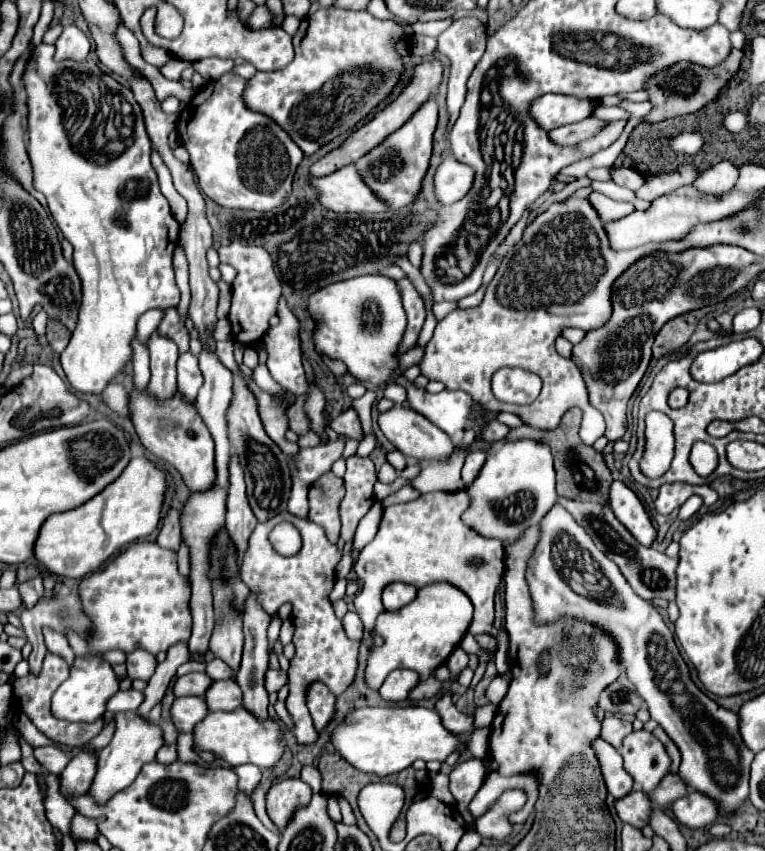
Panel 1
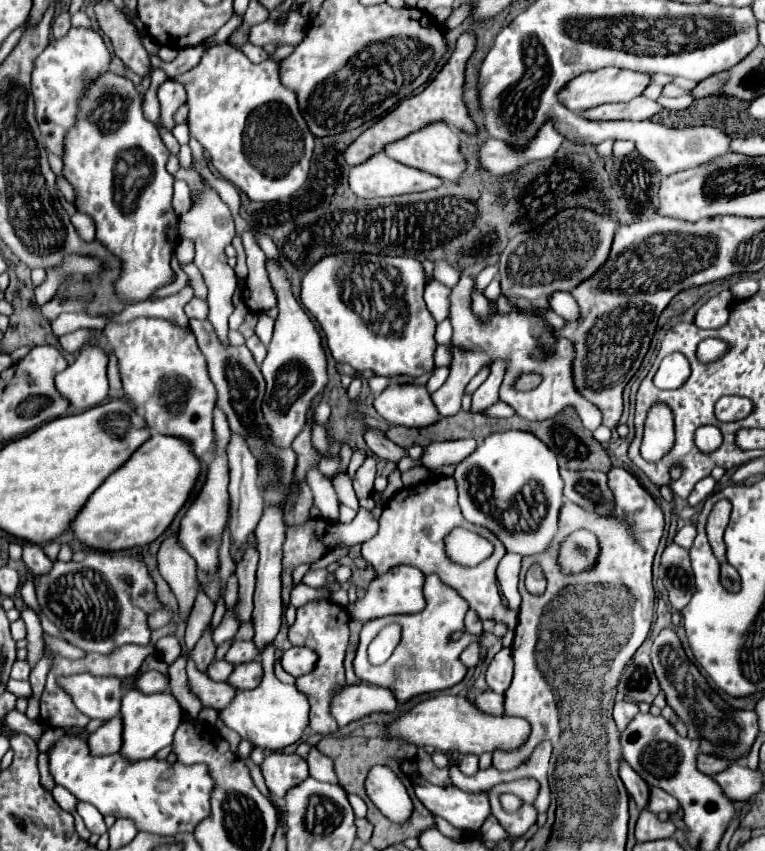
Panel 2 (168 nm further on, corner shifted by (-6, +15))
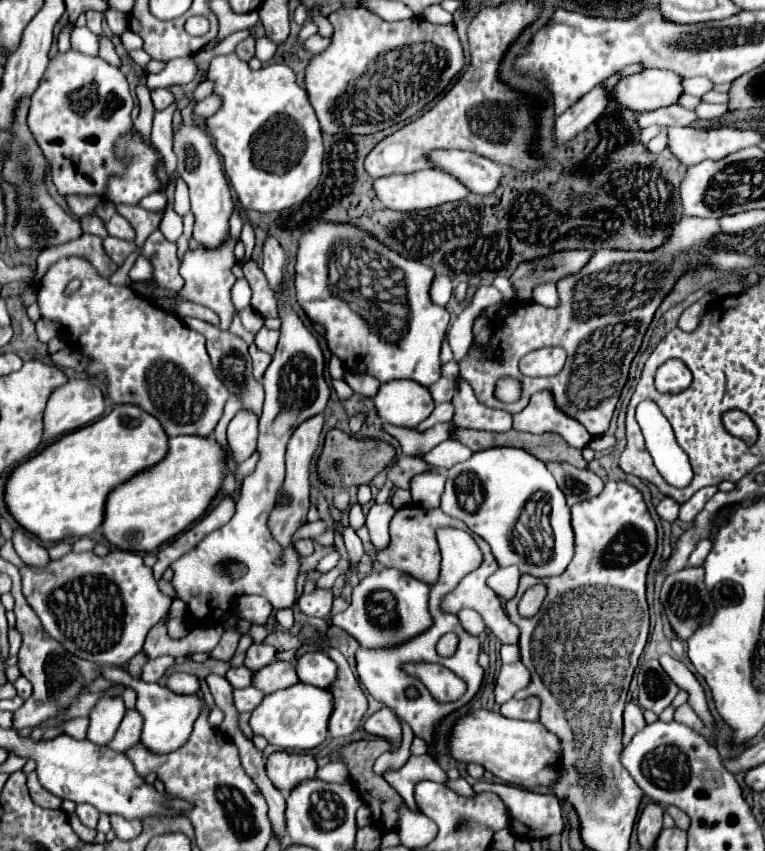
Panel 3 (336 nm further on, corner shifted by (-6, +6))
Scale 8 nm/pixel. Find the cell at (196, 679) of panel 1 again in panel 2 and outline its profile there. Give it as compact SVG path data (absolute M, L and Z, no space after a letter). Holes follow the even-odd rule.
M214 660L214 662L210 664L208 676L210 676L212 680L216 680L216 682L226 682L228 676L232 674L232 670L234 670L234 664L230 664L230 662L226 662L226 660Z

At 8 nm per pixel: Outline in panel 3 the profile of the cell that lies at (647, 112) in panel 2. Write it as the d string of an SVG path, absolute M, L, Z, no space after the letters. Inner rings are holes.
M668 105L668 107L660 107L654 111L644 111L634 115L636 125L640 129L646 129L650 125L660 125L660 127L670 127L670 125L690 125L696 115L694 111L682 109L680 105Z

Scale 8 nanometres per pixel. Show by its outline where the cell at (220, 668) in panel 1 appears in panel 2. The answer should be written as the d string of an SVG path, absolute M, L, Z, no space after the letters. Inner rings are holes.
M252 640L248 642L234 642L232 648L226 654L226 660L232 664L244 664L244 662L252 662L258 658L258 648Z

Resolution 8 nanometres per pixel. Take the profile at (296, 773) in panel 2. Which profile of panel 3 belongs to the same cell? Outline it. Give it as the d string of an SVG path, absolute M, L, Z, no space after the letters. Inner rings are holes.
M278 751L266 759L266 775L276 789L288 793L302 781L316 777L316 761L312 755Z

